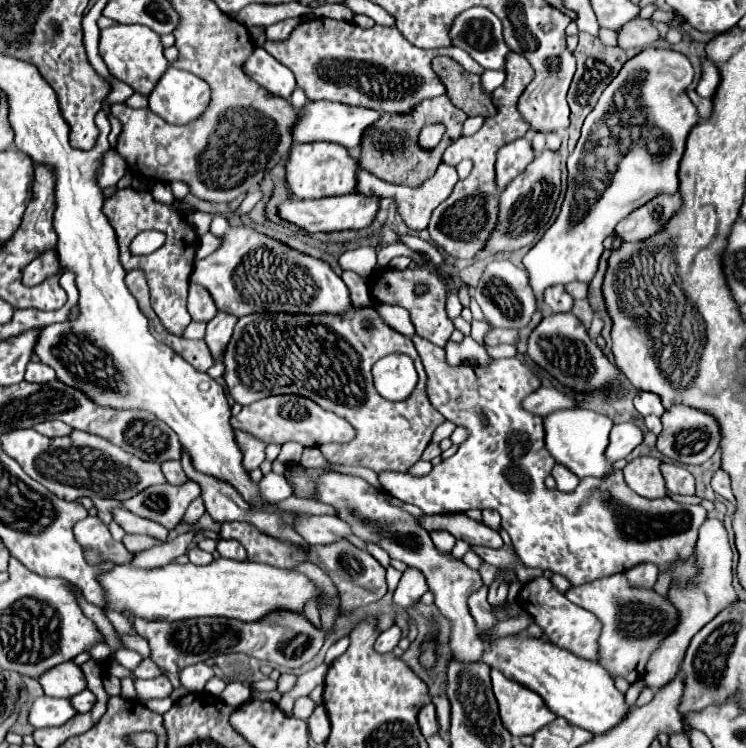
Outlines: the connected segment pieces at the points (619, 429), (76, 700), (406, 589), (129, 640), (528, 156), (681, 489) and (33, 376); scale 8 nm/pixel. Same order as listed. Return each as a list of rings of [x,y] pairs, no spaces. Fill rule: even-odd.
[[[620,423],[612,427],[610,443],[606,447],[608,451],[604,451],[604,455],[608,461],[610,459],[618,461],[618,459],[624,459],[640,443],[642,443],[642,431],[632,423]]]
[[[86,689],[86,691],[78,693],[78,695],[74,695],[70,701],[72,701],[72,705],[76,705],[76,711],[78,711],[78,713],[86,713],[86,711],[90,711],[90,709],[94,707],[96,695]]]
[[[408,567],[402,573],[402,579],[394,591],[394,603],[406,609],[406,607],[418,603],[418,599],[420,599],[420,595],[424,595],[424,591],[428,591],[428,585],[426,585],[422,571]]]
[[[118,635],[120,643],[124,649],[132,649],[132,651],[138,651],[144,659],[150,657],[150,647],[148,647],[148,641],[140,635]]]
[[[526,137],[504,145],[498,151],[498,159],[496,159],[498,189],[502,191],[508,181],[518,177],[534,161],[534,157],[536,157],[536,153],[534,153],[534,149]]]
[[[662,463],[662,477],[666,481],[666,489],[670,493],[694,495],[694,477],[684,465]]]
[[[30,361],[28,363],[28,367],[26,367],[26,381],[30,381],[30,383],[48,383],[48,381],[52,381],[56,375],[54,375],[54,371],[52,371],[52,367],[48,367],[48,365],[44,365],[42,361]]]

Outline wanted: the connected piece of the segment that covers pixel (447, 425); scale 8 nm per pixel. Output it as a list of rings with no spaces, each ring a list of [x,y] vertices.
[[[444,421],[434,431],[431,441],[439,444],[443,439],[450,438],[455,428],[456,426],[452,422]]]

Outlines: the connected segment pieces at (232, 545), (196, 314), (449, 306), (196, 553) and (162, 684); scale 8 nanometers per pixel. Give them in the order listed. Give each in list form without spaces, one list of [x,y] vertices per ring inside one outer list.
[[[216,541],[216,551],[222,555],[222,557],[228,557],[228,559],[236,559],[236,561],[244,561],[246,559],[246,551],[240,543],[236,541]]]
[[[190,281],[190,295],[188,295],[188,311],[194,321],[208,323],[216,315],[216,305],[212,301],[212,295],[198,283]]]
[[[448,291],[448,297],[446,297],[446,311],[448,311],[448,317],[454,319],[460,315],[462,311],[462,305],[460,305],[460,299],[458,299],[458,293],[456,291]]]
[[[192,547],[192,549],[188,551],[188,557],[190,557],[190,561],[192,561],[194,565],[206,565],[206,563],[210,563],[210,561],[214,559],[210,553],[200,551],[198,547]]]
[[[168,677],[156,679],[134,679],[134,687],[138,691],[138,699],[154,699],[154,697],[168,697],[172,693],[172,685]]]

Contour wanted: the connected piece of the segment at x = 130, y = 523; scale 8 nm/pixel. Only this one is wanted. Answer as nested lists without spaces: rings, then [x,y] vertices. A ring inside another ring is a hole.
[[[124,507],[112,509],[110,513],[112,513],[114,521],[116,521],[126,533],[148,533],[148,535],[154,535],[154,537],[160,539],[160,541],[166,541],[166,537],[168,537],[168,529],[166,529],[166,527],[162,527],[162,525],[158,525],[158,523],[154,523],[154,521],[148,521],[148,519],[144,519],[144,517],[140,517],[140,515],[134,515],[134,513],[126,511]]]

